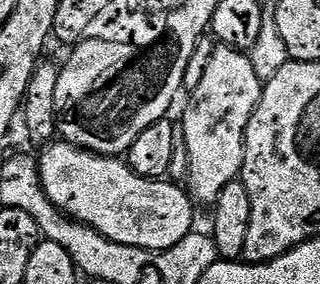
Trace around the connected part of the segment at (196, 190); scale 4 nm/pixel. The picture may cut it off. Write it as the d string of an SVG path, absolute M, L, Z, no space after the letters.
M219 45L205 66L205 75L197 91L186 98L187 110L181 118L188 149L185 181L192 198L200 206L214 206L217 195L242 174L245 130L261 99L263 87L264 82L257 79L257 71L253 71L253 63L246 52Z

